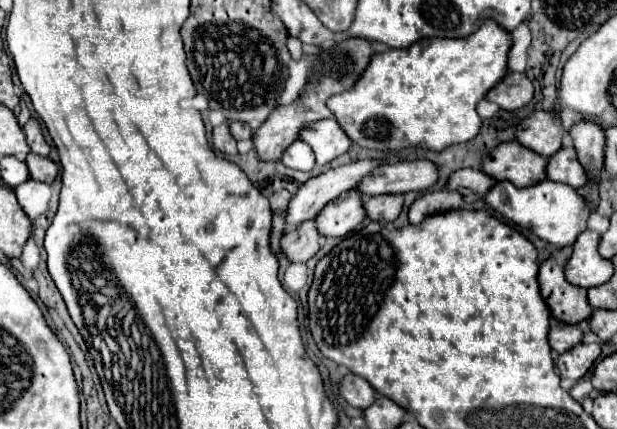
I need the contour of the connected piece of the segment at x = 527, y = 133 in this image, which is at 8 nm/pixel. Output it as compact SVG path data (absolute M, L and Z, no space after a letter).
M535 110L517 124L515 138L523 146L543 154L543 158L549 158L561 148L563 132L563 124L551 112Z

